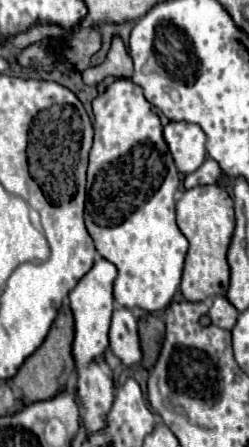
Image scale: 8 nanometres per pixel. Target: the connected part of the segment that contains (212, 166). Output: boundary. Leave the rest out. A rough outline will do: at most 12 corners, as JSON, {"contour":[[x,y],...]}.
{"contour":[[206,158],[196,172],[184,178],[184,186],[216,184],[222,170]]}

